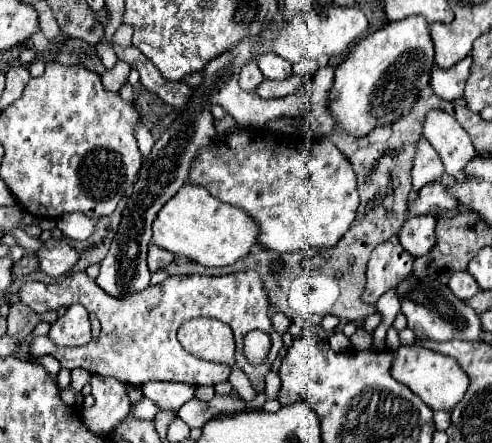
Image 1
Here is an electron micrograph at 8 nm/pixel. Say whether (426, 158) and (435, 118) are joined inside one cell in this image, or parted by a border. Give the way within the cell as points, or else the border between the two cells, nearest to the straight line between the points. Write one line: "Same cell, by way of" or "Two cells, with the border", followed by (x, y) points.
Two cells, with the border (424, 139), (427, 139), (431, 143), (431, 146), (433, 146), (433, 148), (436, 150), (436, 153), (441, 157), (441, 160), (445, 165), (447, 177)

